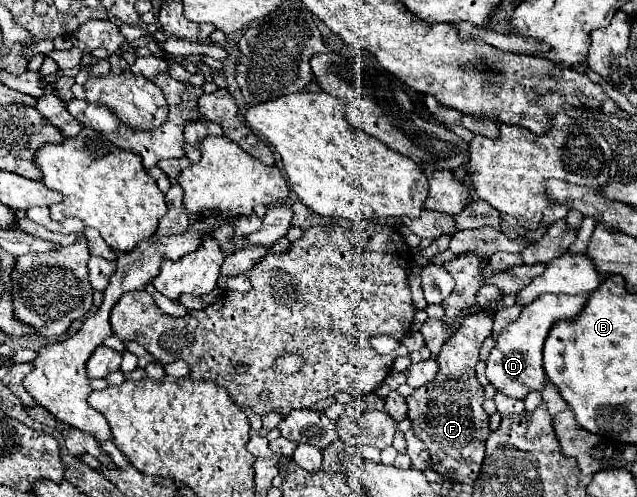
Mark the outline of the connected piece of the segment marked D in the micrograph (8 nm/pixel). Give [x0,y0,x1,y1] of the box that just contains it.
[487,293,589,399]

